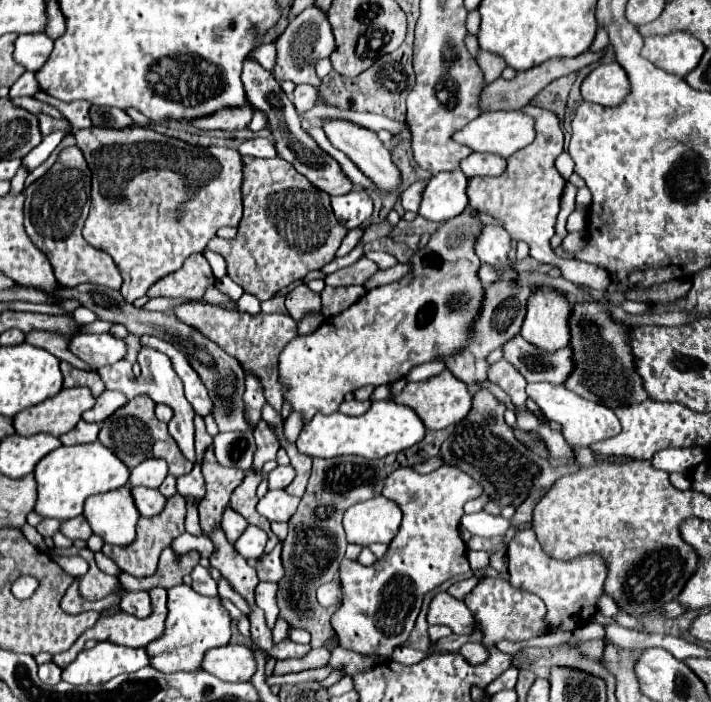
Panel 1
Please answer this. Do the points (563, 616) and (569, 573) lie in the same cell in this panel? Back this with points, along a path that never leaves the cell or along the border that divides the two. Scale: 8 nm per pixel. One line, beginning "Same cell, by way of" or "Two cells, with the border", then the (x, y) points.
Same cell, by way of (559, 595)

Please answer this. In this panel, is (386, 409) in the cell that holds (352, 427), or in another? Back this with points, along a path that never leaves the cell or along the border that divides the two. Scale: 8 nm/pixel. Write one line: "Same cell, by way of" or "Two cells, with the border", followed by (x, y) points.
Same cell, by way of (382, 414)

